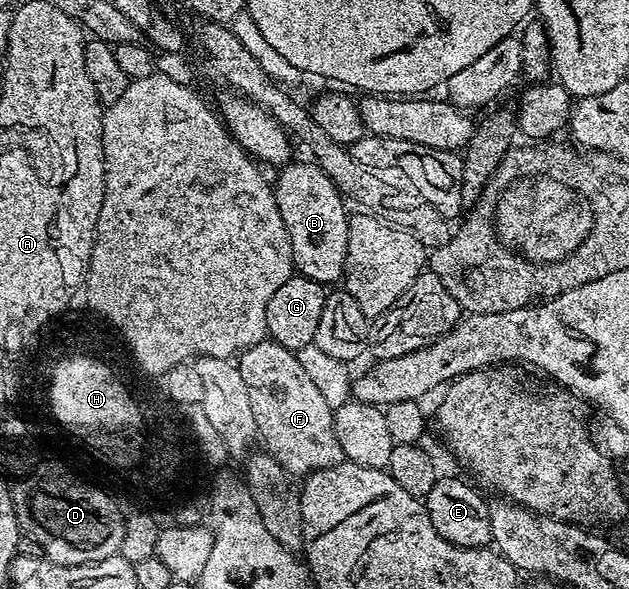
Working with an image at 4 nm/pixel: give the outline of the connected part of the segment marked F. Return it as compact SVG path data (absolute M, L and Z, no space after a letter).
M268 337L242 352L238 356L237 366L249 389L249 405L253 405L255 430L261 443L263 439L267 446L264 447L266 454L283 464L292 476L306 477L312 471L335 467L344 462L344 458L337 441L333 411L295 354Z

